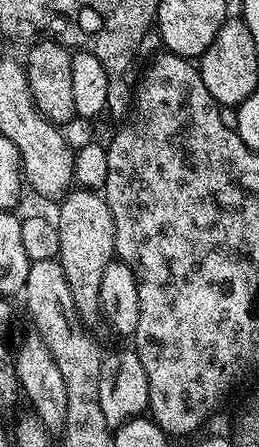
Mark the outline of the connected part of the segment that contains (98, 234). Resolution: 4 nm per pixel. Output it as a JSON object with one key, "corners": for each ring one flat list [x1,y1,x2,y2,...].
{"corners":[[71,190,61,197,58,206,56,223,60,250,57,261,64,270,64,278,68,278,68,290,72,290,72,302,78,311,78,319,83,325,91,326,100,320,102,311,100,277,104,274,104,266,108,266,108,262,116,256,112,210,108,210,105,195,98,190]]}

